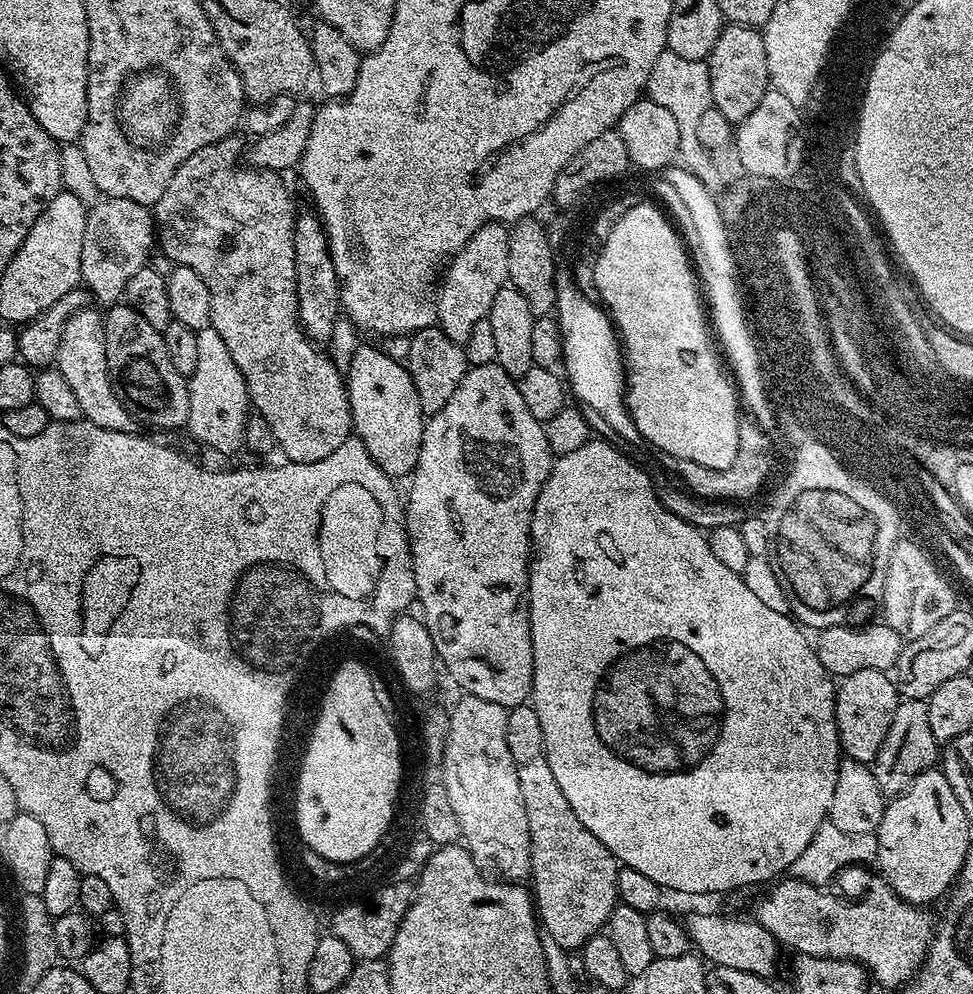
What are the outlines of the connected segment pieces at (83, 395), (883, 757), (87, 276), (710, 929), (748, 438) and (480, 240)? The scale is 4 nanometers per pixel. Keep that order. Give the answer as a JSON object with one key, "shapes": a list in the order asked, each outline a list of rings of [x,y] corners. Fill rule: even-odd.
{"shapes":[[[[83,308],[66,322],[58,349],[58,367],[66,382],[70,382],[70,387],[74,389],[83,419],[94,422],[94,426],[102,426],[102,430],[131,432],[134,428],[134,418],[126,410],[126,406],[122,406],[112,388],[106,366],[104,318],[99,311],[96,313],[94,308]]],[[[901,699],[894,710],[894,722],[890,722],[890,731],[882,742],[882,750],[878,750],[875,760],[870,767],[874,778],[878,778],[878,786],[885,797],[891,798],[896,793],[906,790],[918,774],[933,767],[938,760],[938,741],[930,731],[930,714],[927,700]]],[[[102,198],[88,211],[82,244],[81,281],[104,305],[117,303],[127,291],[130,278],[147,265],[155,244],[155,217],[147,205],[130,199]]],[[[696,912],[686,920],[686,927],[695,951],[709,965],[730,966],[734,970],[746,970],[755,976],[775,977],[778,941],[762,925],[757,924],[755,919],[735,920],[732,916],[719,916],[716,912]]],[[[741,415],[738,422],[738,454],[734,454],[734,462],[726,470],[714,470],[710,466],[702,466],[698,462],[676,460],[674,466],[680,471],[684,479],[683,487],[691,495],[701,500],[718,500],[721,502],[742,502],[744,498],[754,496],[760,490],[756,484],[763,480],[764,472],[768,471],[768,461],[771,460],[768,452],[767,440],[760,423],[751,415]]],[[[500,222],[482,226],[468,239],[466,246],[451,257],[439,281],[438,295],[435,297],[438,326],[444,331],[446,338],[464,344],[466,338],[470,338],[470,330],[474,330],[475,324],[488,319],[488,311],[490,306],[494,306],[498,290],[509,283],[508,233],[509,229]]]]}

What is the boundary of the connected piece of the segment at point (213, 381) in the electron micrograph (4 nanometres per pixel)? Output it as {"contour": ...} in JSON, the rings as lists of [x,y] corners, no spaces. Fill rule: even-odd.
{"contour":[[[210,326],[199,329],[198,362],[194,365],[194,374],[187,377],[190,394],[190,414],[186,432],[189,432],[200,444],[213,448],[216,452],[241,451],[244,443],[244,427],[250,419],[250,401],[246,382],[226,350],[226,342]]]}

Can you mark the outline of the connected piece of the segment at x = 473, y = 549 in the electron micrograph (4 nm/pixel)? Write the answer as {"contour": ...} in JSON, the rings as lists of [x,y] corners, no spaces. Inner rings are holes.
{"contour":[[[478,364],[469,367],[468,372],[458,382],[450,402],[442,406],[433,416],[427,417],[422,434],[422,446],[416,467],[410,473],[412,485],[406,492],[406,527],[408,545],[412,551],[412,569],[416,583],[416,600],[422,611],[424,624],[429,628],[430,638],[436,647],[439,663],[452,675],[452,680],[469,696],[477,696],[486,702],[501,704],[510,709],[525,703],[532,695],[532,675],[534,674],[534,654],[532,653],[532,631],[528,621],[528,565],[530,563],[530,537],[534,502],[542,494],[542,486],[552,469],[554,457],[546,442],[544,424],[530,414],[526,401],[520,393],[519,383],[506,374],[499,364]]]}

